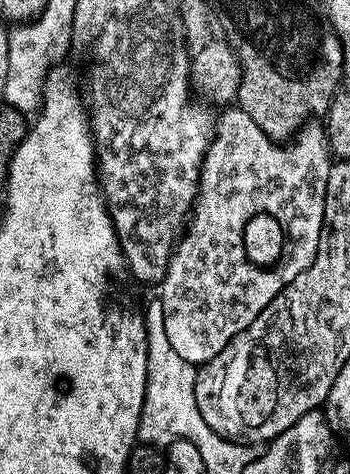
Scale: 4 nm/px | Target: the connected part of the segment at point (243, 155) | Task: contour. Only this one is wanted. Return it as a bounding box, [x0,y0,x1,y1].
[161,107,333,367]

